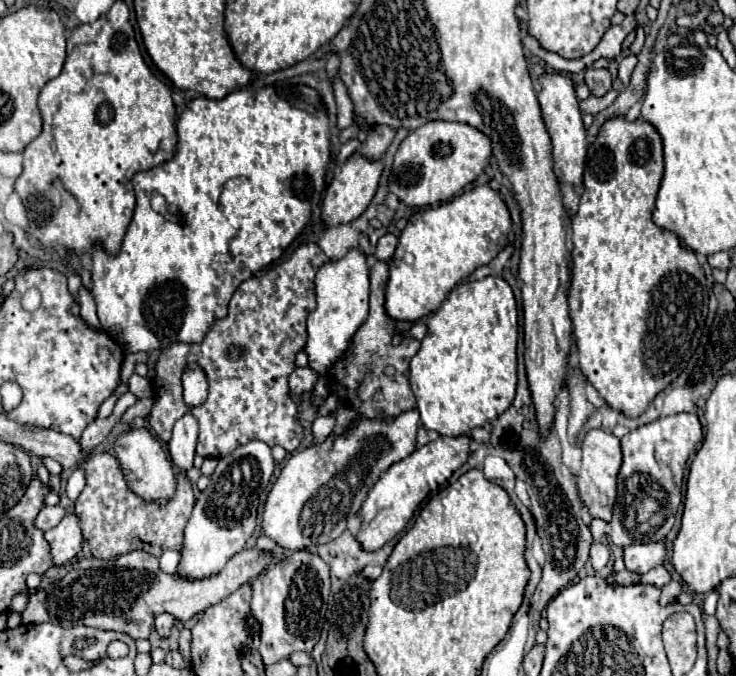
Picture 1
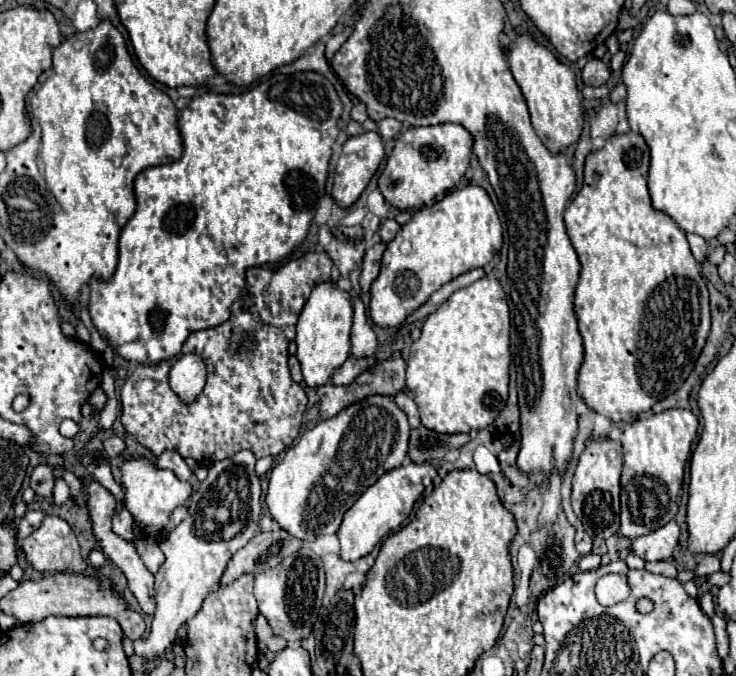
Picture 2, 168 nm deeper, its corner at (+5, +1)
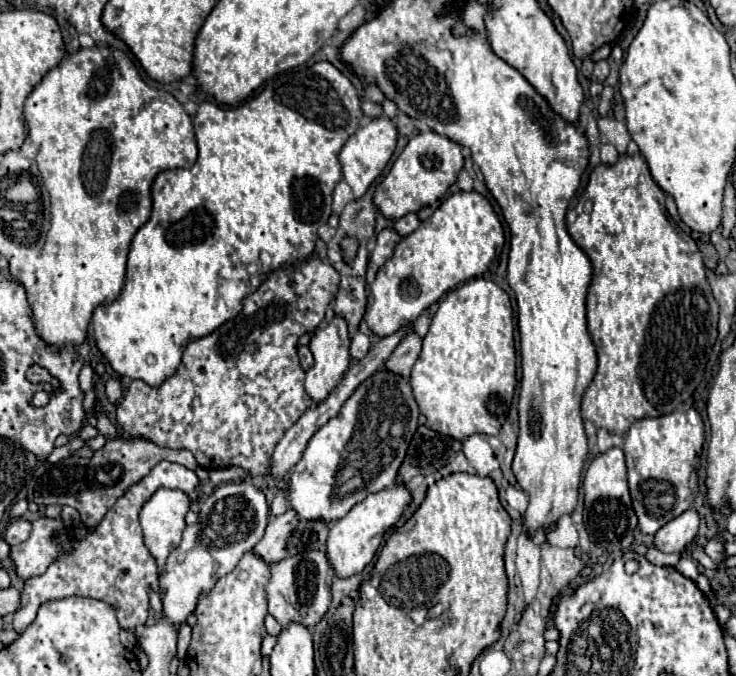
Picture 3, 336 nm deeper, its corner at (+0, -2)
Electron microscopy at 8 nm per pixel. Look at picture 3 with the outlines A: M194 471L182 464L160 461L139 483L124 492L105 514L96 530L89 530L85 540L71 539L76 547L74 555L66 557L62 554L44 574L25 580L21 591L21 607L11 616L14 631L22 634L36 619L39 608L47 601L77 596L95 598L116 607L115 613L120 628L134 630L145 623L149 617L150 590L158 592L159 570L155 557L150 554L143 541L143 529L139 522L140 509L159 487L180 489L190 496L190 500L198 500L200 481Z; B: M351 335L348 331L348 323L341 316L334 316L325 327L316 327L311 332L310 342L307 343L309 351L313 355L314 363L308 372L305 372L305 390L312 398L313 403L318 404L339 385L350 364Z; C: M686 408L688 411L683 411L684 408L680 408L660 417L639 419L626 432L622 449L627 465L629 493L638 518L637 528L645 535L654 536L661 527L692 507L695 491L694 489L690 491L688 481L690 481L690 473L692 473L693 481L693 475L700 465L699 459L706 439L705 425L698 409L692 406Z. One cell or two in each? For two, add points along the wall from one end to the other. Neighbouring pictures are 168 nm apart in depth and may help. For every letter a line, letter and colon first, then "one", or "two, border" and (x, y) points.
A: one
B: one
C: one

